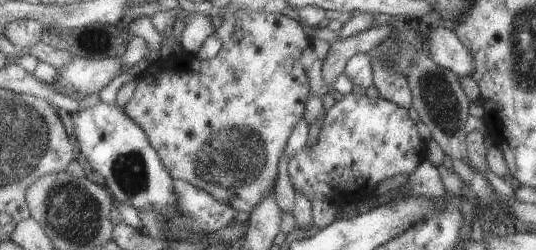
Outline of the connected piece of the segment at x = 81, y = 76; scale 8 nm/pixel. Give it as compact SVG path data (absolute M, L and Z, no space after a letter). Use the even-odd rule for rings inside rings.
M75 56L67 68L58 69L59 79L53 84L91 95L107 88L117 76L123 74L123 58L109 57L93 60Z

